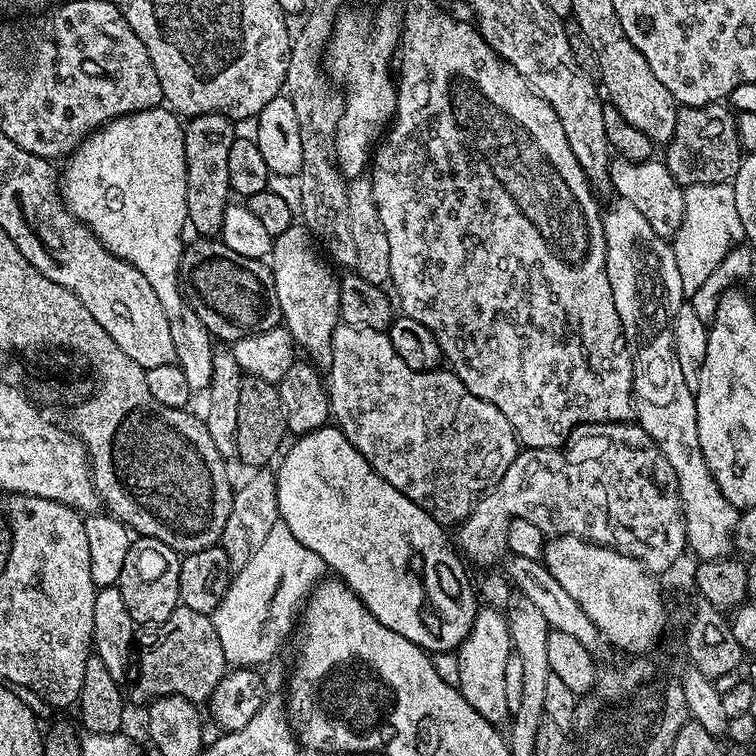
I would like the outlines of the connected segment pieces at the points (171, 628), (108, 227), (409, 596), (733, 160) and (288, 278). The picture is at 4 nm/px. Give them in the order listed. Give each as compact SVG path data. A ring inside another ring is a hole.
M178 606L166 622L149 632L152 633L145 638L144 645L138 648L140 677L136 680L136 692L144 702L158 696L181 696L193 702L209 700L226 671L222 644L218 642L211 615Z
M161 106L110 120L99 130L81 140L70 157L70 163L72 165L62 172L58 180L60 199L67 204L76 218L104 243L106 250L110 250L115 256L140 270L153 286L154 293L164 301L169 324L172 327L176 359L173 364L155 366L146 371L146 386L150 386L150 394L154 394L154 398L158 398L162 406L187 409L188 399L192 396L190 387L204 390L210 382L210 374L214 370L212 362L214 339L181 291L180 256L186 247L184 228L186 229L188 224L186 150L181 117L167 107Z
M335 426L319 428L299 437L295 443L296 445L288 453L286 453L287 451L283 453L284 461L282 461L282 456L279 461L280 469L275 469L274 472L280 520L290 530L290 534L294 534L294 538L298 538L298 542L302 542L302 546L306 546L306 550L312 550L314 554L318 554L318 558L322 558L325 569L343 580L345 586L351 592L356 593L358 599L370 610L370 614L374 614L374 618L378 618L378 622L382 622L382 626L402 634L402 638L414 642L429 654L459 649L460 644L468 637L472 629L472 623L478 611L478 592L474 584L472 586L468 581L467 574L464 573L463 566L465 567L465 565L462 563L457 549L453 545L453 549L448 545L448 536L444 533L445 525L439 524L433 516L426 514L426 510L422 510L422 506L418 506L418 502L410 502L410 498L406 498L406 494L394 490L394 486L390 486L390 482L382 479L372 469L371 464L366 462L366 458L362 458L362 454L358 454L356 447L340 433L339 428Z
M723 103L681 107L676 114L674 134L668 139L663 152L662 162L681 186L698 183L727 184L735 180L740 169L742 149L733 109Z
M293 222L273 239L269 255L281 319L295 345L309 353L311 361L326 366L332 358L333 332L340 323L340 283L331 265L319 252L312 232L302 222Z

